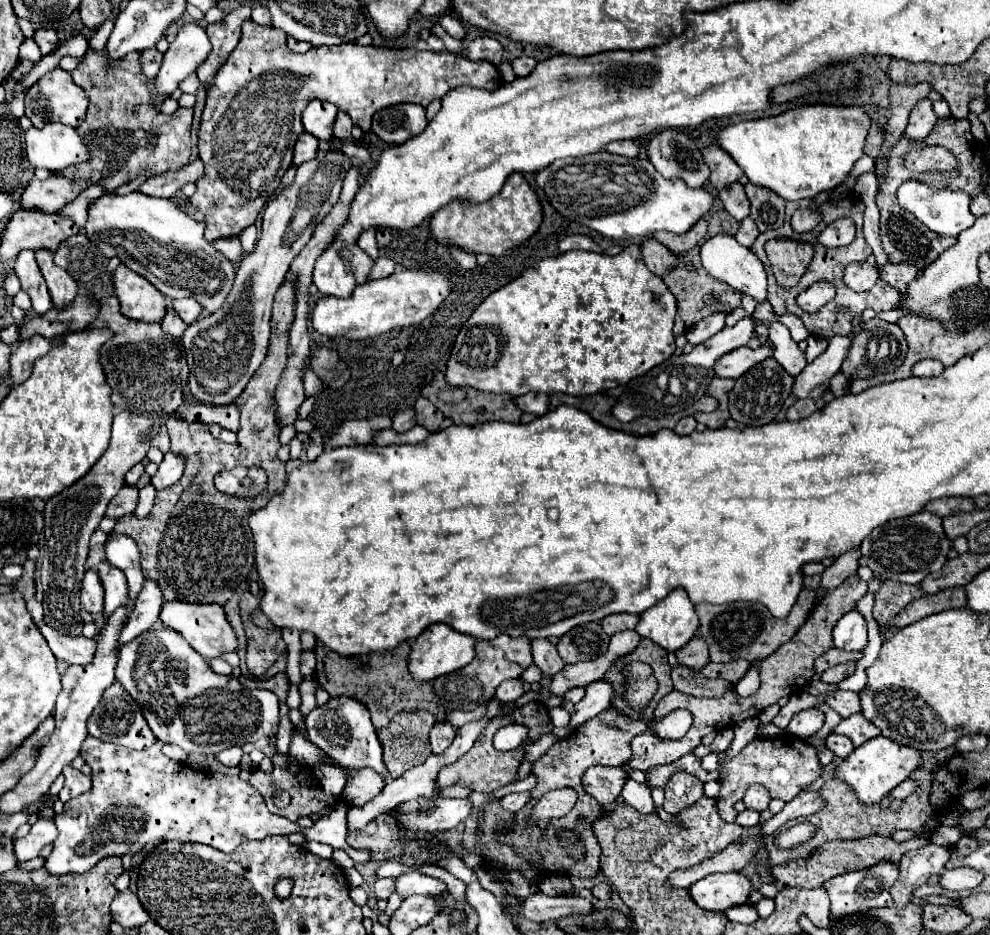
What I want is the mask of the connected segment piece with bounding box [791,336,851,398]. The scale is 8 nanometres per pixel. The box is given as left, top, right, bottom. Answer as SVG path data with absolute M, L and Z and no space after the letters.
M833 336L829 340L827 350L817 356L811 364L807 364L805 370L795 378L791 394L795 398L817 398L819 392L825 392L829 388L831 376L841 370L849 346L849 336Z

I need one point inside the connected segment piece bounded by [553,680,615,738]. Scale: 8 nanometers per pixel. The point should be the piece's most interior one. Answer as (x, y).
(598, 696)

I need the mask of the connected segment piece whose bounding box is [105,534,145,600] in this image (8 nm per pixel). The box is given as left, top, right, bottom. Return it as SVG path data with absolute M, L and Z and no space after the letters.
M109 534L105 542L105 556L109 564L125 572L127 582L129 582L129 598L135 600L145 580L141 572L141 564L139 564L137 544L131 542L129 536L125 534Z

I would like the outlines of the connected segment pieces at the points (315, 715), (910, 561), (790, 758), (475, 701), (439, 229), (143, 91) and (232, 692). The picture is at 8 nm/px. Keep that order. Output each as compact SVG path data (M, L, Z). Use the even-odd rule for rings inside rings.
M345 696L333 698L329 704L317 706L309 716L305 716L305 726L309 730L311 742L315 742L321 750L325 750L329 754L329 758L337 766L345 768L349 774L359 772L363 768L371 768L371 770L379 772L379 776L383 776L385 780L389 778L389 772L383 764L381 744L379 744L379 738L371 724L369 712L357 700L351 700Z
M917 512L905 520L889 520L887 524L875 528L861 544L861 554L875 574L879 574L883 580L897 580L905 584L921 584L927 574L939 572L947 562L949 550L951 542L943 532L941 518L931 512Z
M783 734L779 738L755 738L735 758L727 758L725 752L717 752L717 758L719 758L721 790L715 800L717 800L719 816L725 822L735 822L737 812L735 812L733 804L743 798L749 784L755 784L755 782L763 784L771 792L771 798L789 802L807 784L815 782L821 774L821 762L817 758L815 748L811 748L811 744L807 744L805 740L799 740L789 734Z
M499 634L495 638L495 642L491 640L477 640L475 644L475 660L471 664L467 664L461 670L455 670L451 674L439 676L433 680L433 688L435 694L439 696L439 700L443 700L443 708L445 710L473 710L475 706L489 702L495 696L495 688L503 682L503 680L511 680L511 678L519 678L521 672L533 662L531 656L531 640L527 638L511 638L507 634Z
M511 174L505 180L501 192L491 200L475 206L451 202L447 208L435 212L429 222L429 234L443 246L461 248L471 254L485 252L491 256L501 256L503 252L523 244L539 228L541 218L541 204L531 186L521 174Z
M87 50L85 52L85 56L83 56L83 62L73 70L73 82L75 84L79 84L85 92L87 92L87 98L89 98L89 108L87 108L87 118L83 120L83 124L77 128L77 132L79 132L79 136L83 138L83 142L89 146L89 150L91 150L91 160L89 162L85 162L85 164L77 164L77 166L71 166L71 168L67 168L67 170L63 170L63 172L57 172L57 174L63 174L63 176L75 176L75 178L91 178L91 182L93 184L101 184L101 186L105 186L107 188L107 192L113 192L117 186L121 186L121 184L125 184L125 182L129 182L129 180L133 180L137 174L147 174L147 176L157 176L157 174L161 174L161 172L167 172L167 170L177 170L177 168L181 168L181 166L185 166L187 162L189 162L189 158L191 158L191 122L193 122L193 108L182 108L179 107L175 114L171 114L171 116L165 116L165 114L161 114L157 108L155 108L155 104L153 104L152 97L150 97L150 87L148 86L149 80L141 74L141 68L139 68L139 52L133 52L133 54L129 54L129 56L125 56L121 62L115 62L111 68L107 66L107 52L105 50L101 50L101 52L91 52L91 50Z
M163 628L163 630L147 630L137 636L133 642L119 648L119 664L115 670L117 680L123 684L127 694L141 708L149 728L155 738L163 744L175 744L183 748L187 754L217 754L221 750L243 746L247 742L257 742L265 736L277 736L279 726L279 700L271 690L263 688L245 688L233 676L215 674L199 652L195 652L179 632Z

